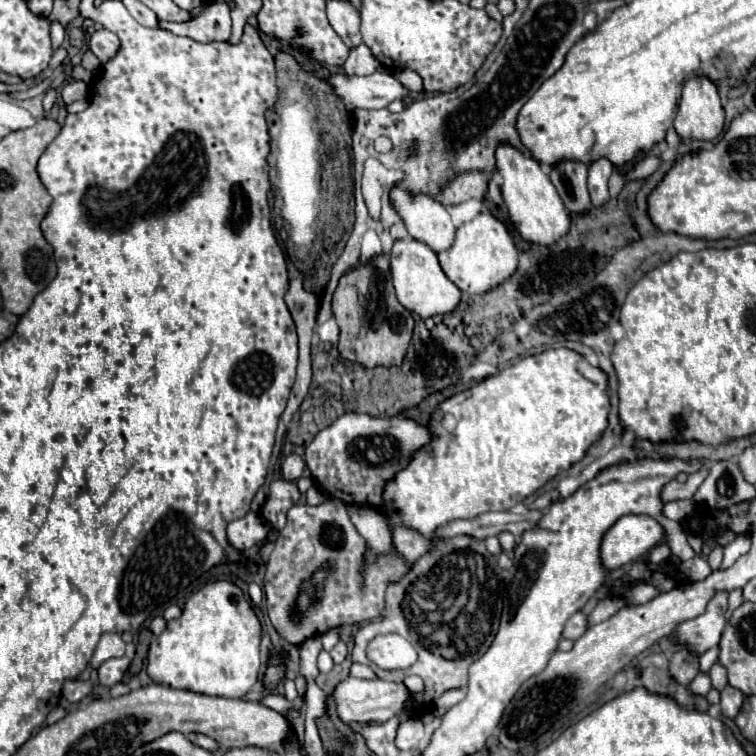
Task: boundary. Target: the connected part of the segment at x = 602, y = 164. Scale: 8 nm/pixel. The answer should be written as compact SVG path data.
M600 158L594 164L590 164L588 168L588 190L590 190L590 198L592 198L592 206L604 206L610 198L608 194L608 178L612 174L614 166L606 160Z

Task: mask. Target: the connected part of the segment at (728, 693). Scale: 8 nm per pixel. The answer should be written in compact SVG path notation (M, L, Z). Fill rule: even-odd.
M727 685L720 694L721 713L726 718L734 718L739 713L745 696L739 690Z

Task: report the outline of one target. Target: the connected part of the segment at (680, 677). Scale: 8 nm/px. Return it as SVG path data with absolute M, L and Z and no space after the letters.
M680 650L680 652L676 652L672 656L672 660L670 660L670 676L678 684L688 686L694 680L696 674L698 674L698 660L694 656L690 656L684 650Z

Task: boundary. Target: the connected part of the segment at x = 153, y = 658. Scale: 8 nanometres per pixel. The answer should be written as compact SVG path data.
M210 582L188 598L182 616L170 620L168 628L150 644L148 676L156 684L166 684L170 688L184 688L220 698L242 698L250 692L260 674L260 634L260 620L242 590L230 582Z

